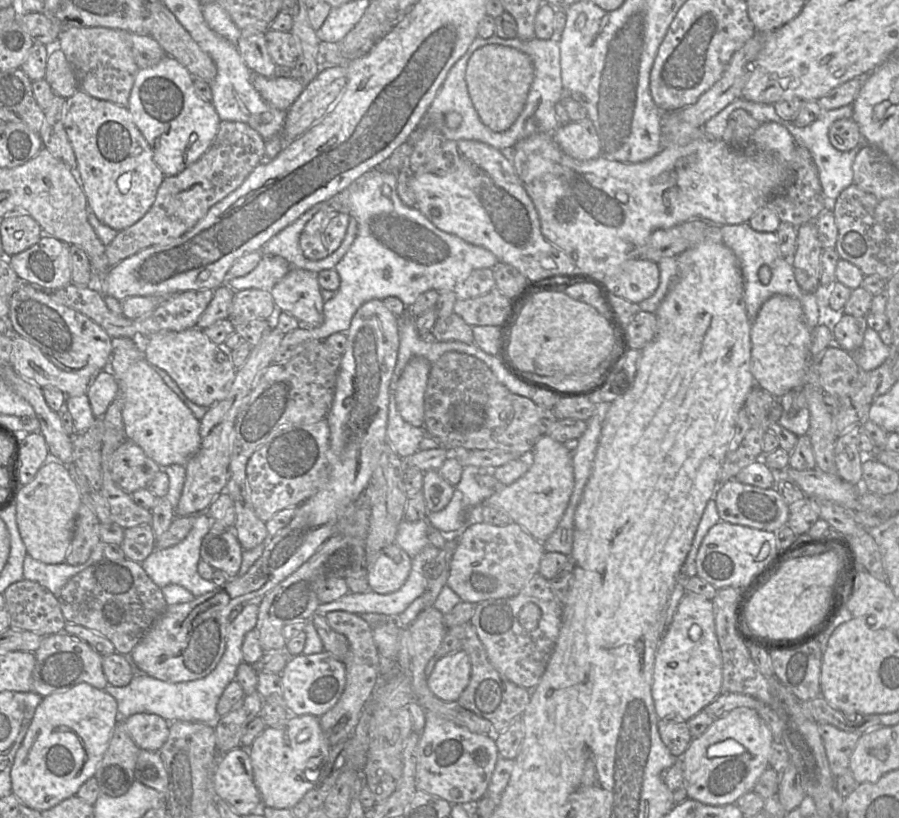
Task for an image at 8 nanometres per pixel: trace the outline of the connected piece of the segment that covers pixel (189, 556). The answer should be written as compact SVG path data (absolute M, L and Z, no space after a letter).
M206 513L196 514L192 529L180 543L164 549L155 549L140 563L141 567L160 588L169 584L177 584L190 591L195 597L215 590L218 586L212 580L203 579L197 570L201 559L200 548L202 540L210 531L211 526L212 519Z

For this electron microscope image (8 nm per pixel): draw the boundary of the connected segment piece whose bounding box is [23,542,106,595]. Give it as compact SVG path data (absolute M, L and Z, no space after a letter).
M102 542L98 543L86 562L74 566L65 562L45 564L27 554L23 563L23 577L26 580L37 582L52 594L59 595L71 577L104 558L105 545Z

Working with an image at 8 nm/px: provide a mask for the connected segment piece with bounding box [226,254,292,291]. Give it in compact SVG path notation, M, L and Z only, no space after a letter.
M266 254L251 272L241 277L228 278L226 284L234 291L245 289L271 291L291 267L285 258Z

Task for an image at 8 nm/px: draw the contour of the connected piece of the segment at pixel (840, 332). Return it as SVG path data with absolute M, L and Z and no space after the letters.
M841 312L833 330L834 344L849 353L858 350L863 343L867 327L866 317L856 317Z

